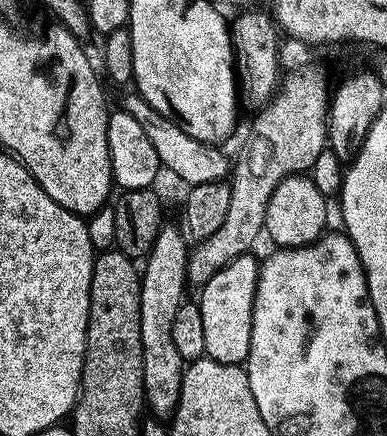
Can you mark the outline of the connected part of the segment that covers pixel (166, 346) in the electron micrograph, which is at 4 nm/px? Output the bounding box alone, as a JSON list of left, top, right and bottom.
[139,223,189,419]

